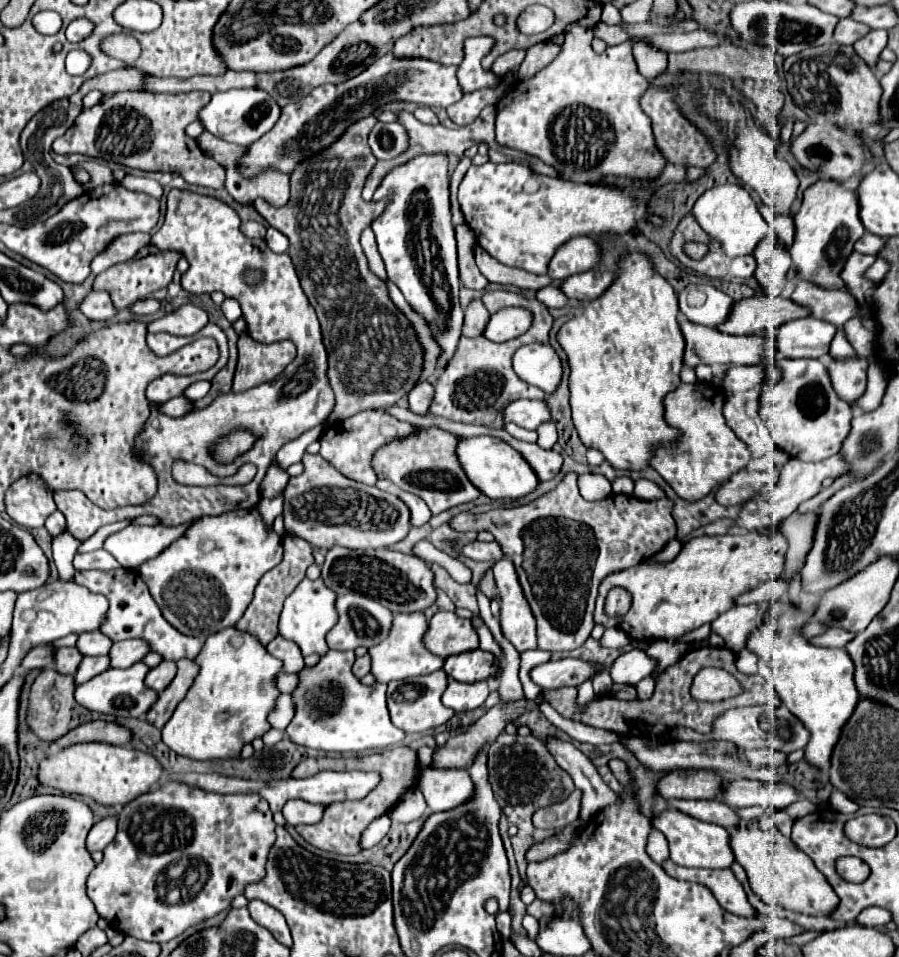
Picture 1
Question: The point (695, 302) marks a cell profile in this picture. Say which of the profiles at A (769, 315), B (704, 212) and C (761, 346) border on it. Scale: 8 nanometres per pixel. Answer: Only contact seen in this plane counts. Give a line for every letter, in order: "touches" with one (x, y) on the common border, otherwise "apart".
A: touches (729, 317)
B: apart
C: touches (697, 323)

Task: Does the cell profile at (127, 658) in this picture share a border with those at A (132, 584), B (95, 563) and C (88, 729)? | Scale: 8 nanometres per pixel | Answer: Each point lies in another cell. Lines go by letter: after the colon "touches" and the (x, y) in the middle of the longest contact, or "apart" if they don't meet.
A: touches (136, 637)
B: apart
C: apart

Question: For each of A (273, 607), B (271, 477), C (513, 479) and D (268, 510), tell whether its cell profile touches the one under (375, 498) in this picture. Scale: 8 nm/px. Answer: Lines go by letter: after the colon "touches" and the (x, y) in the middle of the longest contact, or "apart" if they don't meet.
A: touches (300, 537)
B: touches (285, 485)
C: apart
D: touches (282, 503)

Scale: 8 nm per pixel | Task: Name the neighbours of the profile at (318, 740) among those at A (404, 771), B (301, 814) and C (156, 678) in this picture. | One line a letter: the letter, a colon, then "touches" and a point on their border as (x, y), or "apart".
A: touches (341, 753)
B: apart
C: apart

